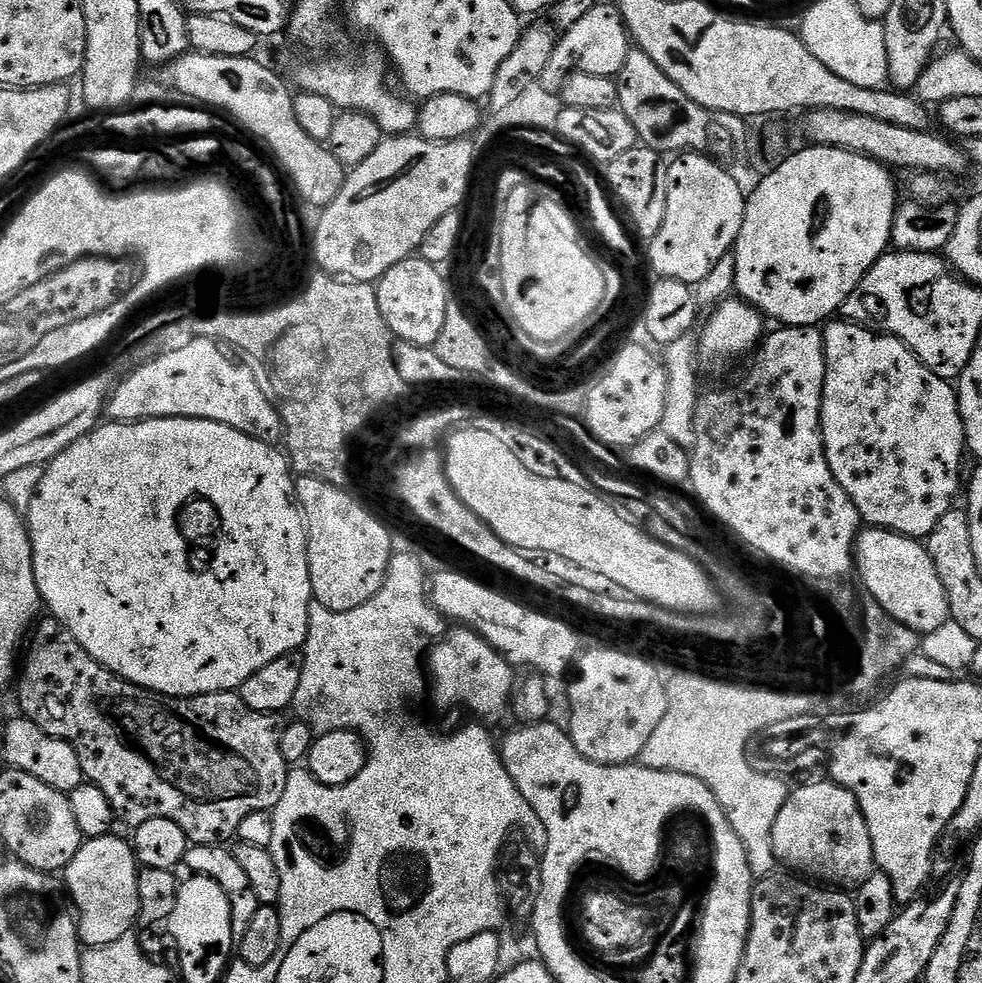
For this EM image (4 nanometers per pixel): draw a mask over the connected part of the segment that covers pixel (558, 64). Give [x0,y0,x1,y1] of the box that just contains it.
[539,2,630,96]

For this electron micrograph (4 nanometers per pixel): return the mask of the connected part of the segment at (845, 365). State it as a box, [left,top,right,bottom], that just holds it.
[820,318,966,541]

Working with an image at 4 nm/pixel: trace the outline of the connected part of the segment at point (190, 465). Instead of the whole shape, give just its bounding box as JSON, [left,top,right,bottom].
[26,416,314,696]

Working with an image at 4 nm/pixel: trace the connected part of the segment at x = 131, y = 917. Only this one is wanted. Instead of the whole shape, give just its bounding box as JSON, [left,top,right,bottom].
[62,834,140,948]

